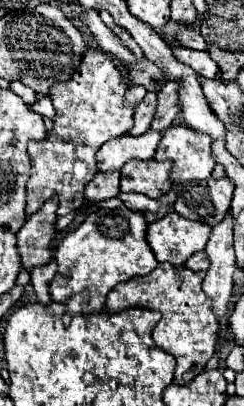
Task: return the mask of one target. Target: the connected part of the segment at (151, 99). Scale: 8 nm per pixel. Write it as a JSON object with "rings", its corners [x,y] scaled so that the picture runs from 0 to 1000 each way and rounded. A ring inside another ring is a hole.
{"rings":[[[602,229],[594,244],[553,264],[553,303],[545,303],[545,318],[529,323],[529,333],[578,333],[602,323],[619,293],[627,293],[627,278],[635,278],[635,254],[643,254],[643,229]]]}

